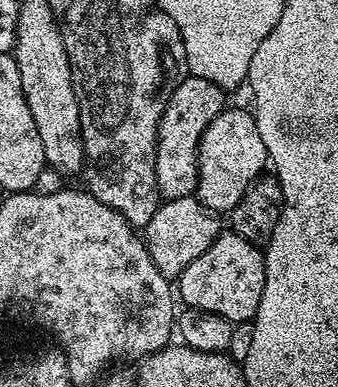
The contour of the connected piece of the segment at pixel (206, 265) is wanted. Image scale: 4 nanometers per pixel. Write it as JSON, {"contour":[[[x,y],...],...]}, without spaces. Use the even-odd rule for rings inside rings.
{"contour":[[[230,229],[227,230],[227,235],[226,232],[219,234],[214,244],[204,249],[204,253],[200,253],[200,257],[196,257],[196,261],[192,261],[192,265],[188,265],[188,269],[184,269],[184,273],[178,276],[176,295],[181,302],[182,299],[186,302],[187,308],[216,313],[233,324],[249,323],[258,311],[258,302],[264,293],[265,284],[266,256],[263,248],[257,243],[244,241],[244,237],[240,237],[233,229]]]}

